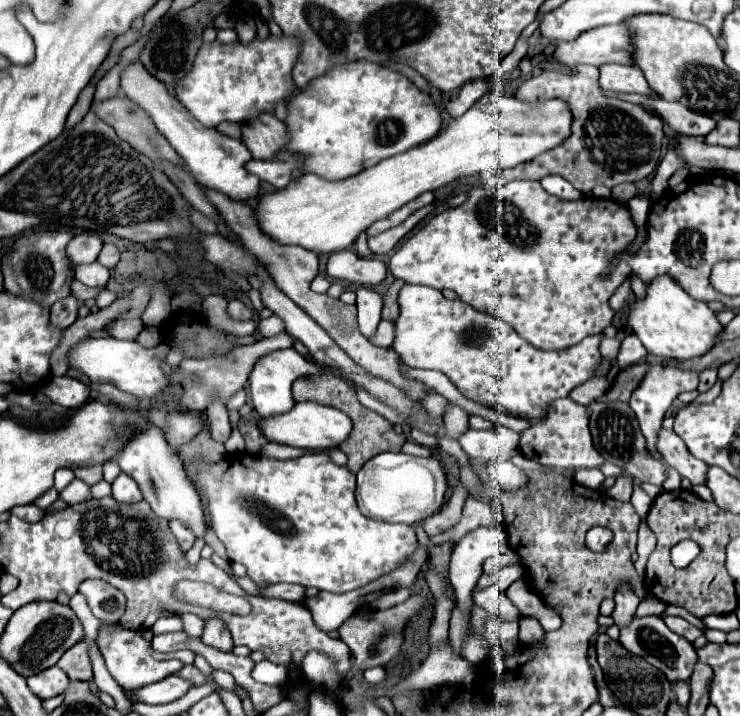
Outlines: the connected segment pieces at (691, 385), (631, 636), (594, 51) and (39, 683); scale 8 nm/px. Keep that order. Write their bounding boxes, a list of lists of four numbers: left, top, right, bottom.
[[630,356,698,491],[620,616,698,684],[554,24,632,66],[28,666,70,700]]

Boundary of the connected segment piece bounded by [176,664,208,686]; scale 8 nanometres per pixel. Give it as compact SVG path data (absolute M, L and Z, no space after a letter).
M186 664L180 672L176 672L176 676L184 676L184 680L192 680L192 686L208 682L208 678L196 666L192 666L192 664Z

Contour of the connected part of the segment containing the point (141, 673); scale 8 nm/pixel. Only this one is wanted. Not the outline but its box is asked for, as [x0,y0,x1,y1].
[96,630,182,688]

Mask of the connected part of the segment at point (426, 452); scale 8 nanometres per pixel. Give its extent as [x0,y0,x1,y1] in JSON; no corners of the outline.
[402,440,432,456]

